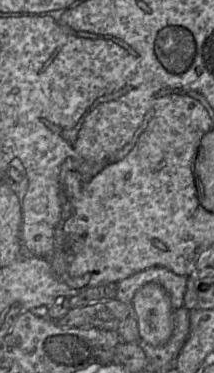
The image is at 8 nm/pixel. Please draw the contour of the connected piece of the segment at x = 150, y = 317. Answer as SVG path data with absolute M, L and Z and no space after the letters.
M144 284L134 294L134 308L142 343L163 345L172 336L174 329L170 297L158 284Z

